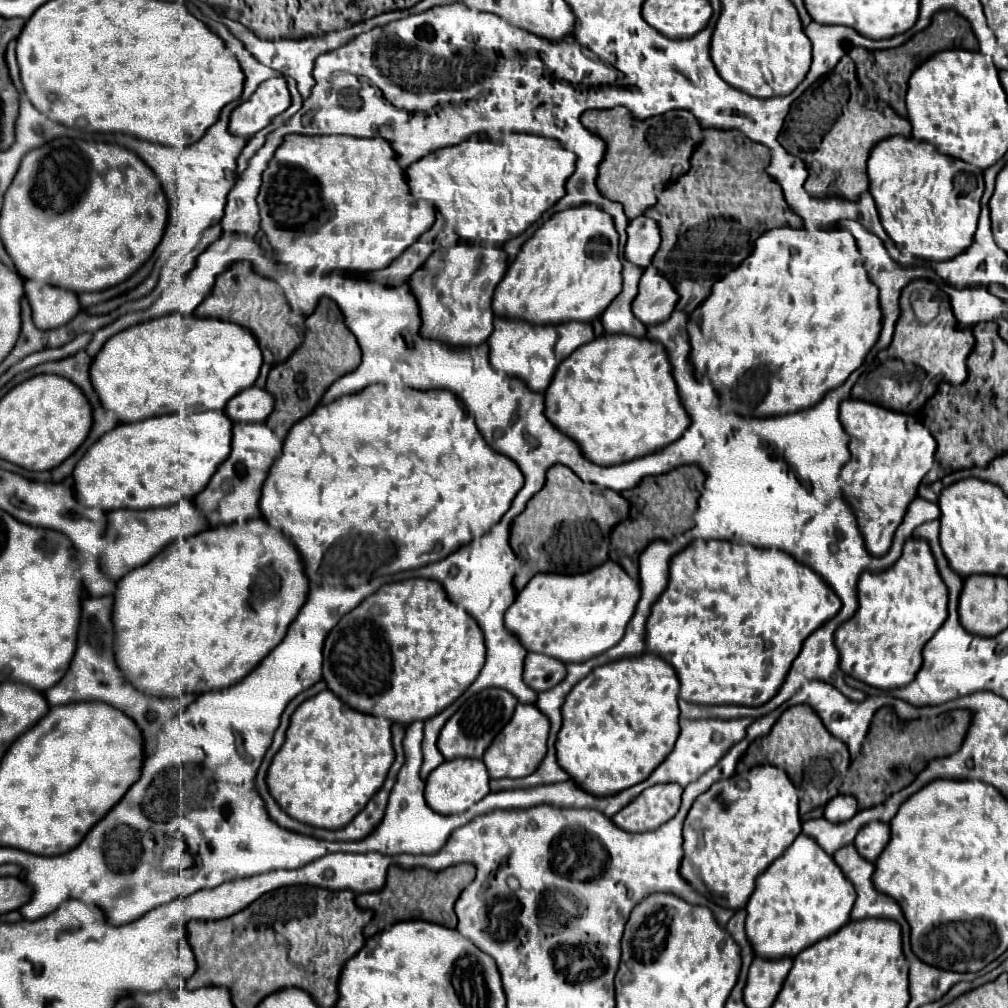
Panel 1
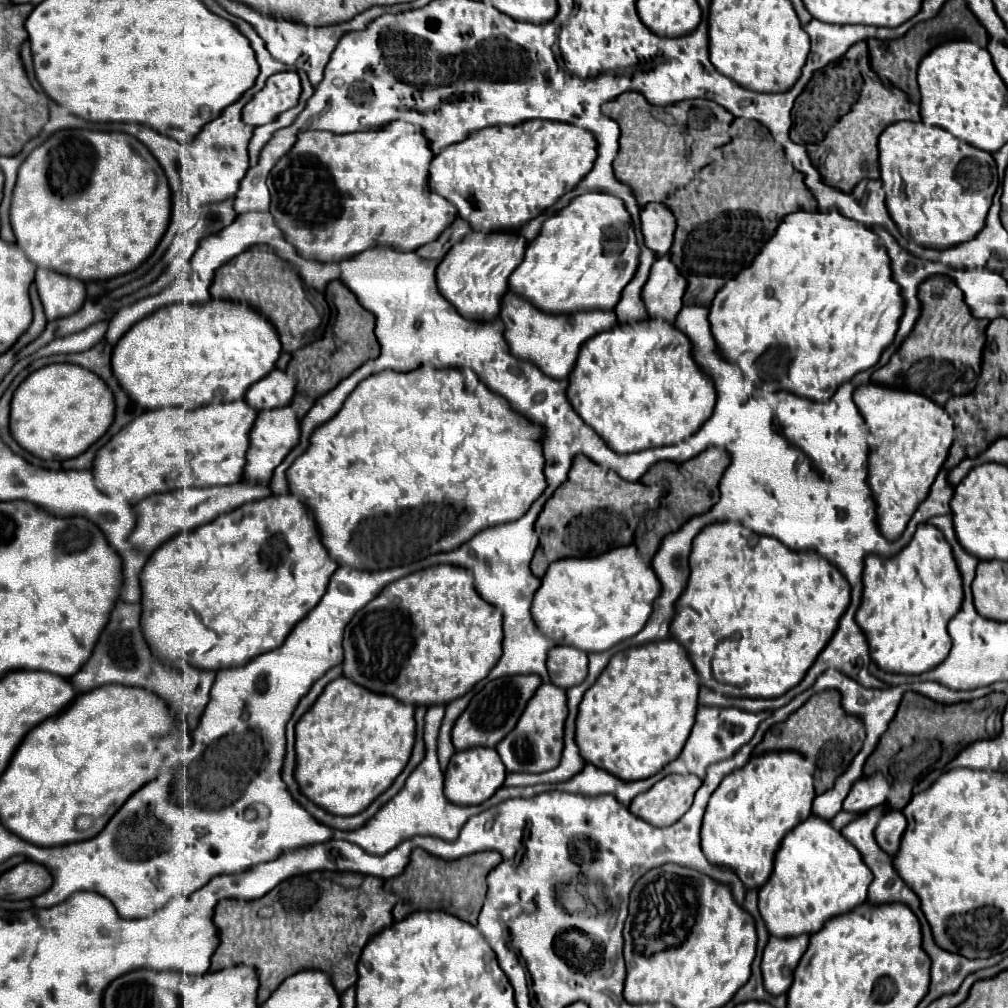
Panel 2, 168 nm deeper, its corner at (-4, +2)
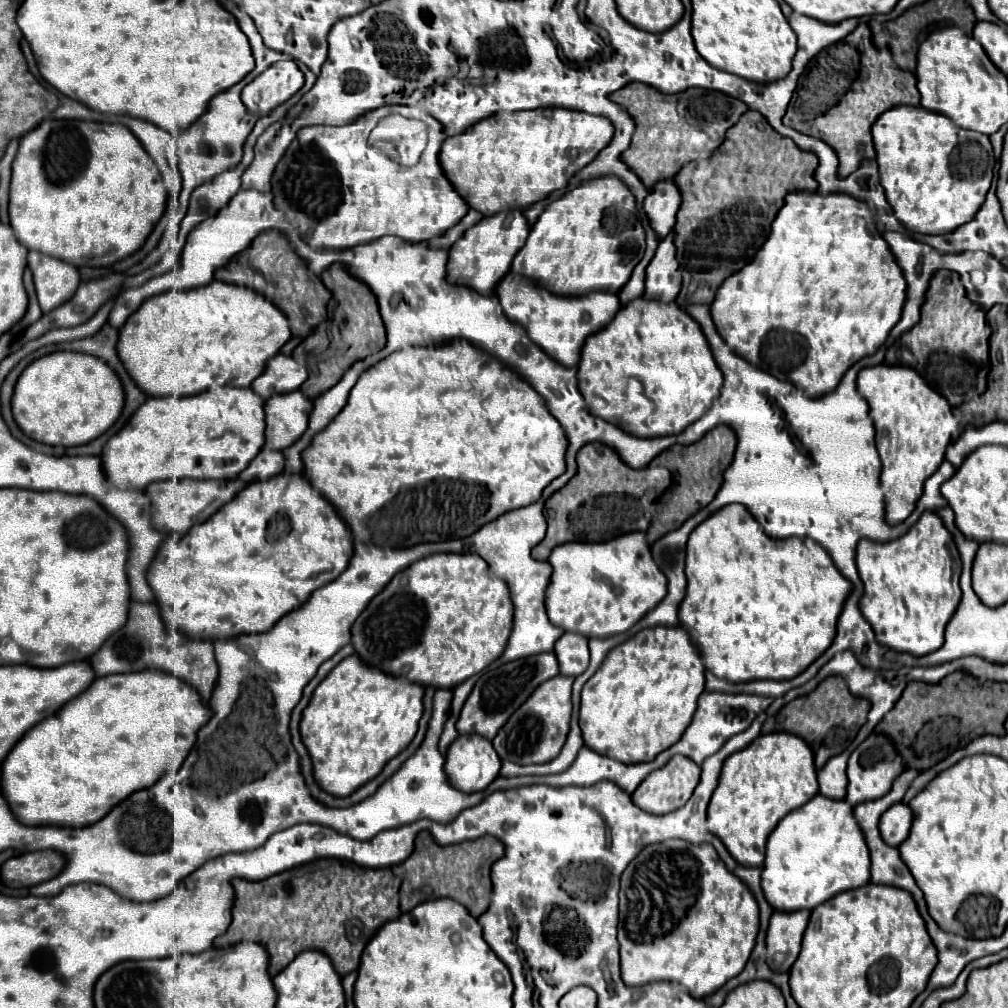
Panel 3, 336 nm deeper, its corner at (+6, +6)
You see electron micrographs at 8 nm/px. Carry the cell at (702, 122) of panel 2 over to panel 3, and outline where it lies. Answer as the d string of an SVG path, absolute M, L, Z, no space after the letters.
M628 83L614 91L610 99L624 107L636 121L632 143L622 157L648 189L652 189L660 179L674 177L686 163L698 157L710 157L724 141L726 131L748 111L746 103L720 91L686 89L678 95L664 95L644 83Z

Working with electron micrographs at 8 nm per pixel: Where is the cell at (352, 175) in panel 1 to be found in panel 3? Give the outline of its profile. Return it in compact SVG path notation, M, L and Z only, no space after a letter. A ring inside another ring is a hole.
M386 105L380 109L368 111L366 115L360 115L360 119L342 127L326 127L326 125L304 127L298 133L296 141L288 147L284 159L276 165L276 171L272 177L274 205L286 215L294 217L296 221L300 221L298 217L306 215L310 223L308 223L308 229L302 233L302 237L306 239L306 243L316 247L326 247L326 249L348 249L360 243L380 239L384 235L396 235L410 243L440 237L468 213L468 205L456 193L454 185L448 181L448 177L440 167L438 153L446 137L448 135L444 133L444 127L432 115L422 113L416 107L402 107L402 105ZM392 113L422 119L428 125L428 137L430 137L428 147L416 167L404 167L388 159L388 147L384 143L378 143L376 147L368 143L368 135L376 127L376 123L382 117Z

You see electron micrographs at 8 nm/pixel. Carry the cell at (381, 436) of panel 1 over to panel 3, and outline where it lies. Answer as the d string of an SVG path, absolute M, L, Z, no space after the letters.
M452 339L444 345L434 345L434 347L406 347L366 369L360 375L358 383L352 387L346 407L336 415L336 419L324 431L320 431L314 437L312 445L302 453L302 459L310 483L332 505L336 505L342 519L350 525L356 543L374 543L382 547L412 547L418 543L470 537L480 527L484 527L484 523L490 523L502 513L538 501L544 487L566 471L566 449L568 449L568 439L562 425L548 411L540 393L528 381L524 381L518 373L514 373L510 367L506 367L500 359L496 359L488 351L472 345L468 339Z

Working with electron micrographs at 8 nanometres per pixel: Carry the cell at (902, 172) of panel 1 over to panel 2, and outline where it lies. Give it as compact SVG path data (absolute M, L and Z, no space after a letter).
M898 121L884 129L880 135L880 179L886 191L886 209L892 221L898 225L904 237L928 249L950 249L958 243L974 239L982 227L986 213L990 209L992 197L998 187L996 163L990 153L980 151L962 139L952 137L940 127L930 127L924 123Z

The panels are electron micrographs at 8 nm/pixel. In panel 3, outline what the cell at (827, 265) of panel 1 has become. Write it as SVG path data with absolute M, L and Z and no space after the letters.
M794 191L786 197L784 207L772 223L772 233L754 257L754 263L728 277L718 289L712 317L718 333L734 353L778 379L800 385L808 395L816 397L834 391L848 367L876 353L890 329L900 321L904 303L906 281L886 239L878 231L872 205L846 193L820 195Z

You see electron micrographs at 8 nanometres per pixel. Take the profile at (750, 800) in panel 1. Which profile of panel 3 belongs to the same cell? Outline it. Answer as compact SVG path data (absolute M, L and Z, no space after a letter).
M768 733L760 735L752 745L746 749L730 755L724 761L720 783L712 795L712 801L708 805L708 819L706 827L710 833L722 839L722 843L728 847L730 855L748 867L756 867L764 863L764 851L768 835L774 831L778 821L788 815L792 809L802 807L818 793L818 779L816 779L816 765L812 759L812 749L808 749L808 743L804 739L796 739L794 735L784 733Z

